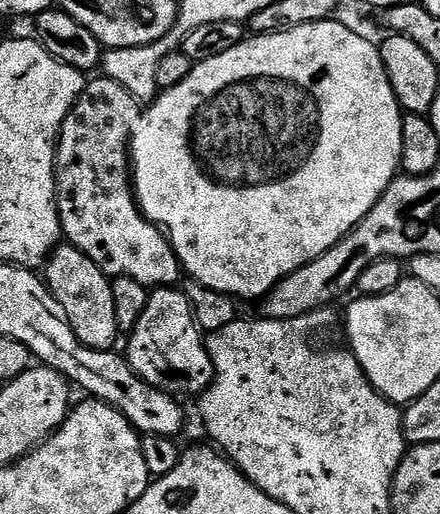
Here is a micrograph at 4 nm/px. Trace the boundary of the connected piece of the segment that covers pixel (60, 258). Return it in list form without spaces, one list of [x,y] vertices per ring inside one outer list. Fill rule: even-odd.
[[[68,244],[58,245],[44,263],[43,281],[49,288],[52,301],[71,324],[75,336],[84,346],[96,350],[113,350],[119,331],[115,320],[115,296],[109,275],[104,274],[79,248]],[[61,305],[61,306],[60,306]]]

